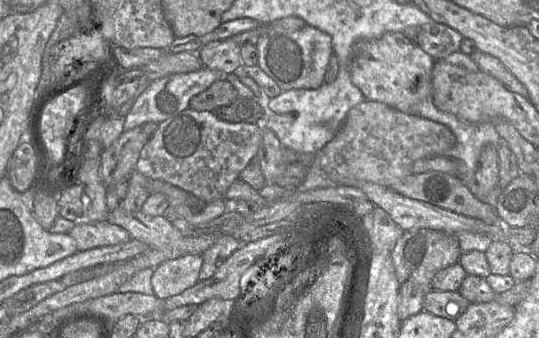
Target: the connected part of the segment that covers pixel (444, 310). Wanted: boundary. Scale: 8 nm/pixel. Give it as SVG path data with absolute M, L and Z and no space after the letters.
M429 290L423 302L423 310L438 317L456 321L471 303L457 291Z

